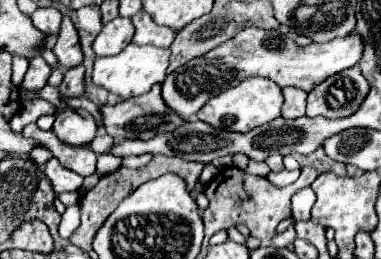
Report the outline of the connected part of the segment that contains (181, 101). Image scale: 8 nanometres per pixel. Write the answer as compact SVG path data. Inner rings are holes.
M245 27L239 35L227 39L219 47L211 49L207 55L191 59L187 65L169 73L163 81L163 99L165 103L179 113L183 119L195 115L211 97L219 95L227 87L241 83L245 77L267 77L279 87L299 87L311 91L317 83L325 81L329 75L335 75L343 69L349 69L359 63L365 51L365 43L357 31L345 35L343 39L331 39L325 43L311 43L307 47L297 45L291 37L285 37L277 31L263 31L261 27Z

